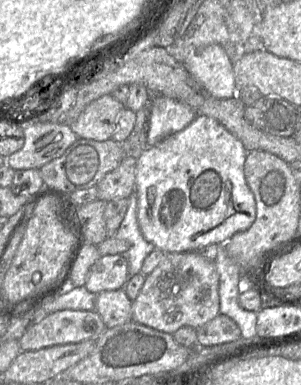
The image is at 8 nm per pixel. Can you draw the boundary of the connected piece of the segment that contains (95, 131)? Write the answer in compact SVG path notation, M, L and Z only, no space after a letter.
M111 94L104 95L88 104L70 127L78 138L107 141L112 139L124 107Z

